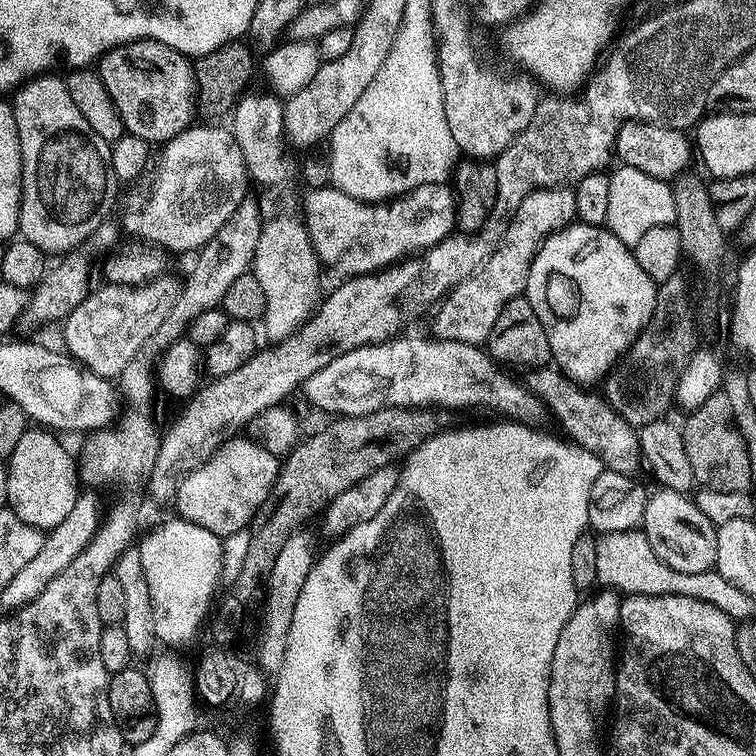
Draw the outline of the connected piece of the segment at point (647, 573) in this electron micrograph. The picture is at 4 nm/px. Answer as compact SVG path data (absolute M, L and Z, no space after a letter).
M636 528L603 533L597 539L596 549L598 550L597 581L617 593L633 596L678 594L686 598L698 598L718 606L718 610L733 618L743 617L745 615L743 612L750 607L748 596L742 594L738 586L730 586L730 582L726 582L726 578L722 578L722 574L718 574L715 570L698 574L682 574L682 570L674 570L666 566L666 562L662 562L662 558L654 554L654 546L650 546L643 531Z

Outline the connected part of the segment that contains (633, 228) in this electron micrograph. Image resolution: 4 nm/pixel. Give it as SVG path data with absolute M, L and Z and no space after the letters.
M623 166L617 167L616 173L608 176L610 199L604 224L609 232L614 233L628 248L633 248L653 226L676 223L676 203L672 193L672 184L659 180L642 170Z

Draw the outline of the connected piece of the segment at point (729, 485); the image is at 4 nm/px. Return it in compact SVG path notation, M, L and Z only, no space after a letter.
M722 394L711 396L702 402L702 406L687 413L686 419L688 421L682 424L684 445L696 484L710 490L749 491L753 487L751 484L754 484L754 477L750 474L750 458L742 434L736 429L727 398Z

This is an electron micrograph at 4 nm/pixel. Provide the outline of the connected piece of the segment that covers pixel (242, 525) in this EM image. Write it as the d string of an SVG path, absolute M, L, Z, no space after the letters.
M233 438L224 441L224 445L205 464L198 466L198 470L190 473L178 486L174 508L180 511L177 512L179 519L189 520L194 526L202 526L206 530L210 530L210 534L221 538L234 534L235 531L247 529L255 512L271 494L281 463L281 457L270 454L270 450L262 450L262 446L258 446L253 440Z

